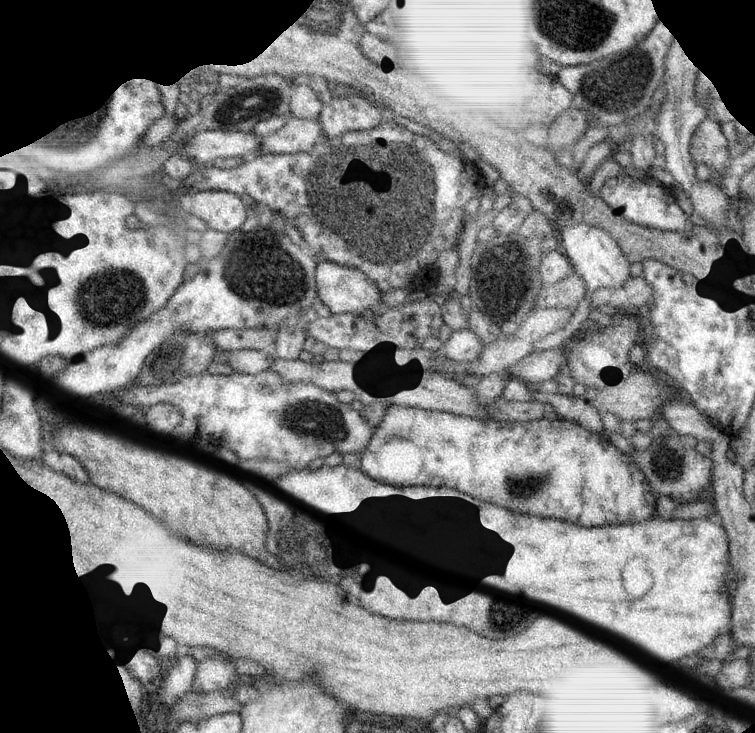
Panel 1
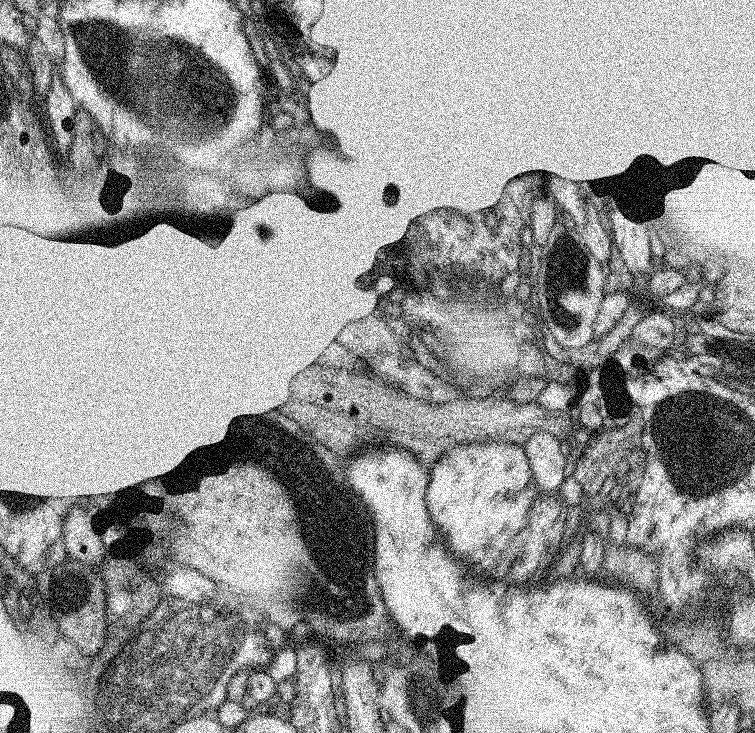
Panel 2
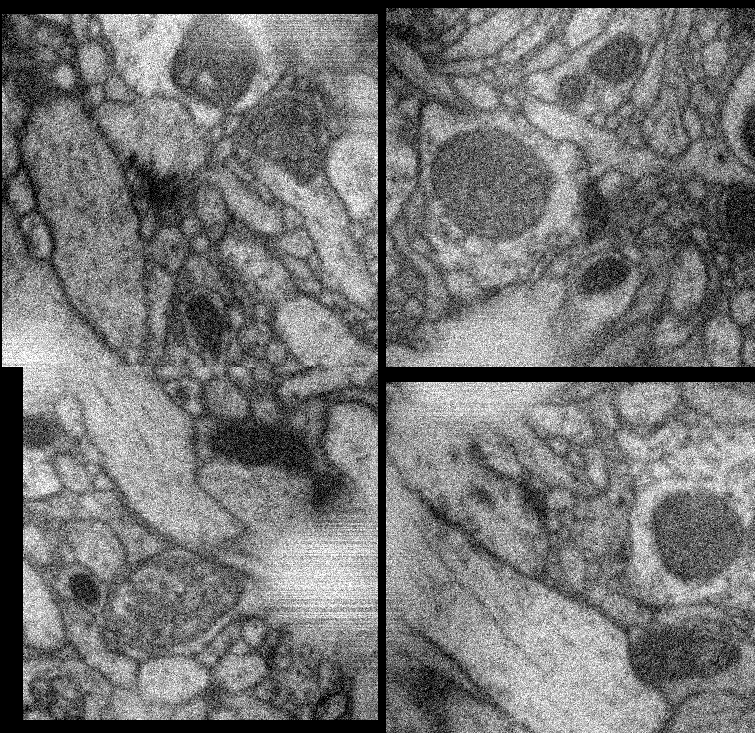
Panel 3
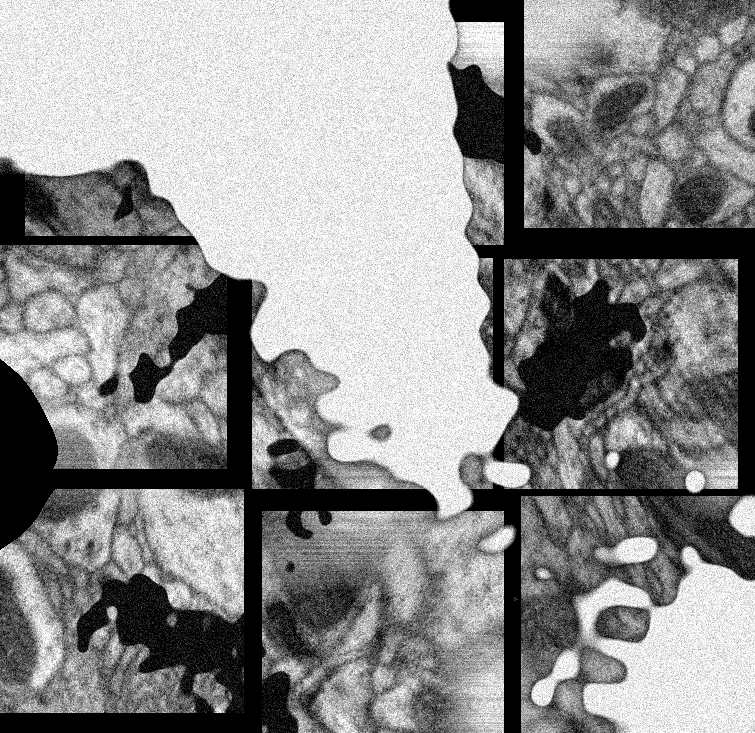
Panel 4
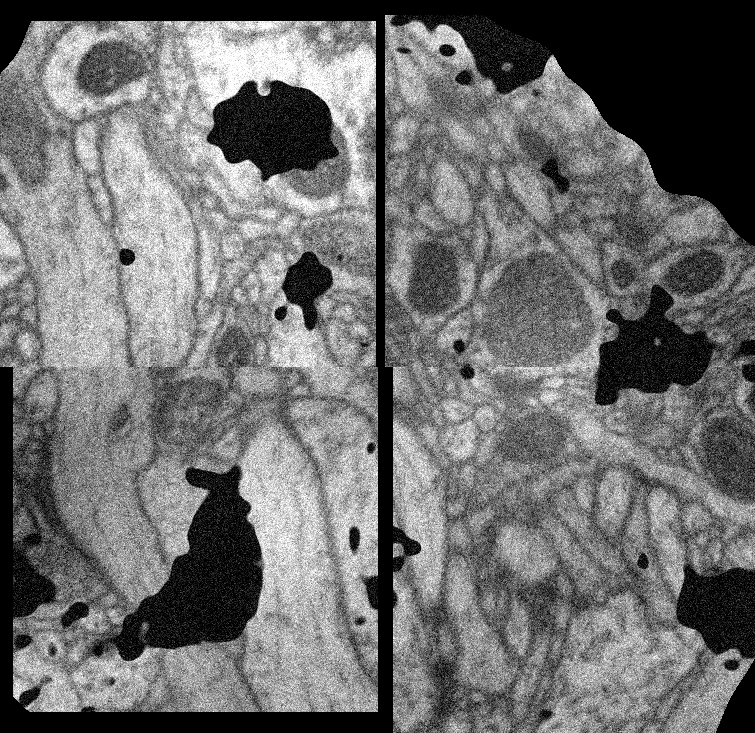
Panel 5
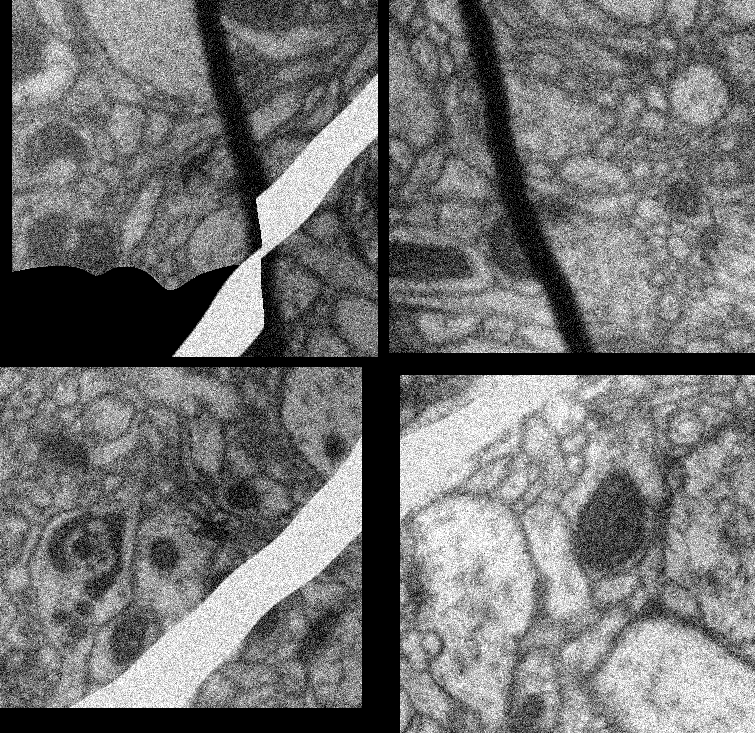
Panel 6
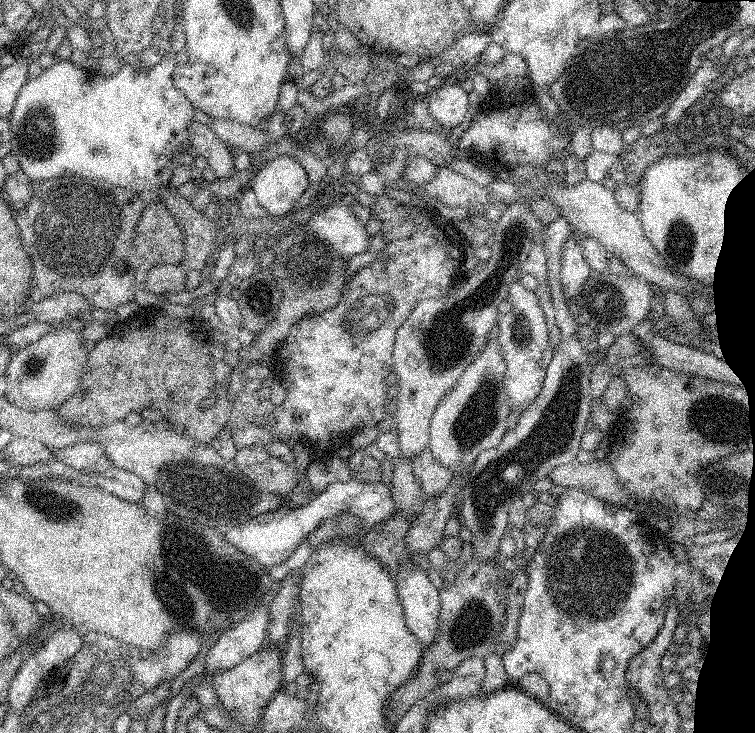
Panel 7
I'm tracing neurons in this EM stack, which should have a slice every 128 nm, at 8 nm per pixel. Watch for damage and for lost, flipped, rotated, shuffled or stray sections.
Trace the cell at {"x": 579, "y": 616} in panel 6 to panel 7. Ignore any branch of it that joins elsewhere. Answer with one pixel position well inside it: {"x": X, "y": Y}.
{"x": 420, "y": 603}

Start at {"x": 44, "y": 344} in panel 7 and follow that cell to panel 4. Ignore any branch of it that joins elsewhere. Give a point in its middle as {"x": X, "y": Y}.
{"x": 100, "y": 317}

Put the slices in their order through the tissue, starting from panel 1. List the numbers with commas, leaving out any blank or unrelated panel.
1, 5, 3, 2, 4, 7, 6

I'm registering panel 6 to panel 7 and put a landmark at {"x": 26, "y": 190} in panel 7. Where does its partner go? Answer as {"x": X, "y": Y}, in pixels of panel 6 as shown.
{"x": 448, "y": 52}

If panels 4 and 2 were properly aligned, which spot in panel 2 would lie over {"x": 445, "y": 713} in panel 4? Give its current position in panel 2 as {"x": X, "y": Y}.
{"x": 426, "y": 697}

